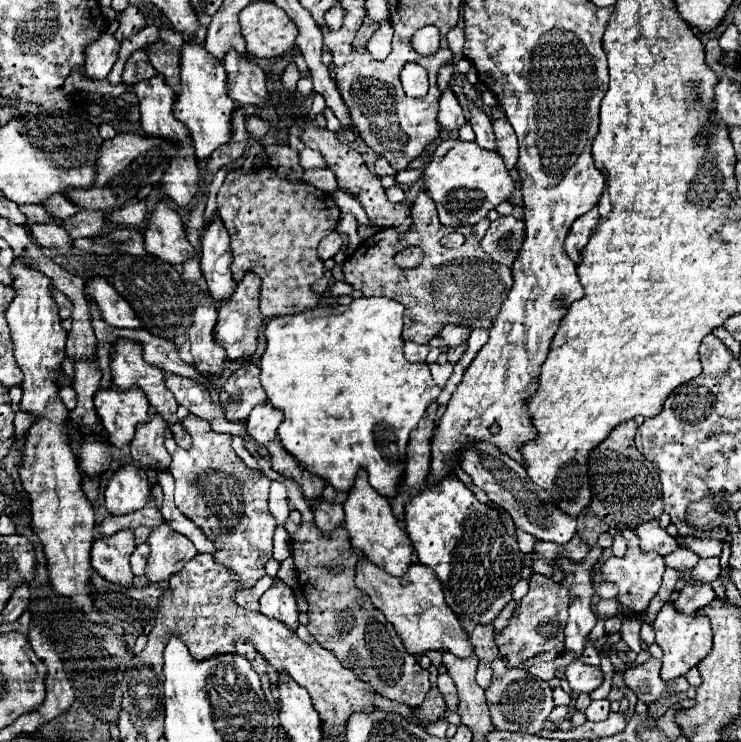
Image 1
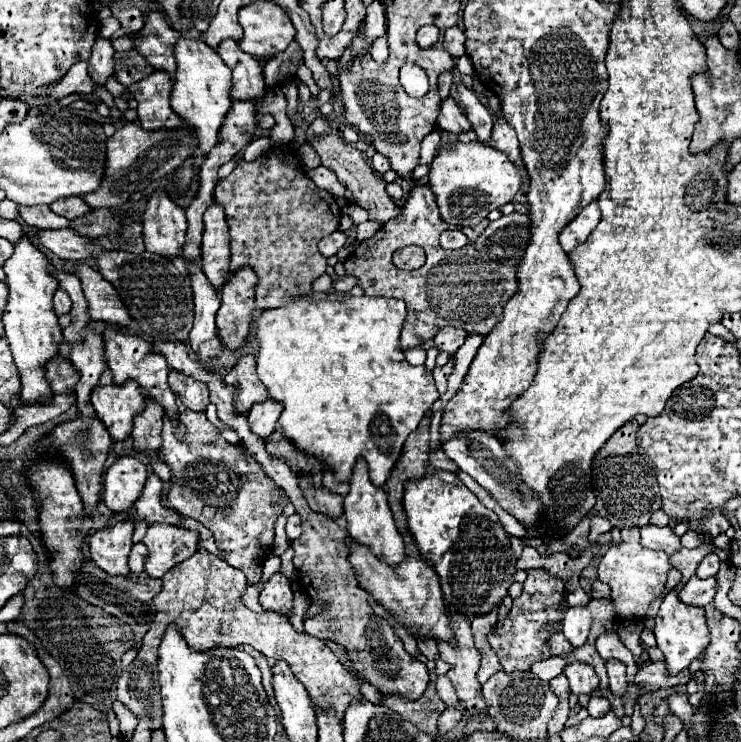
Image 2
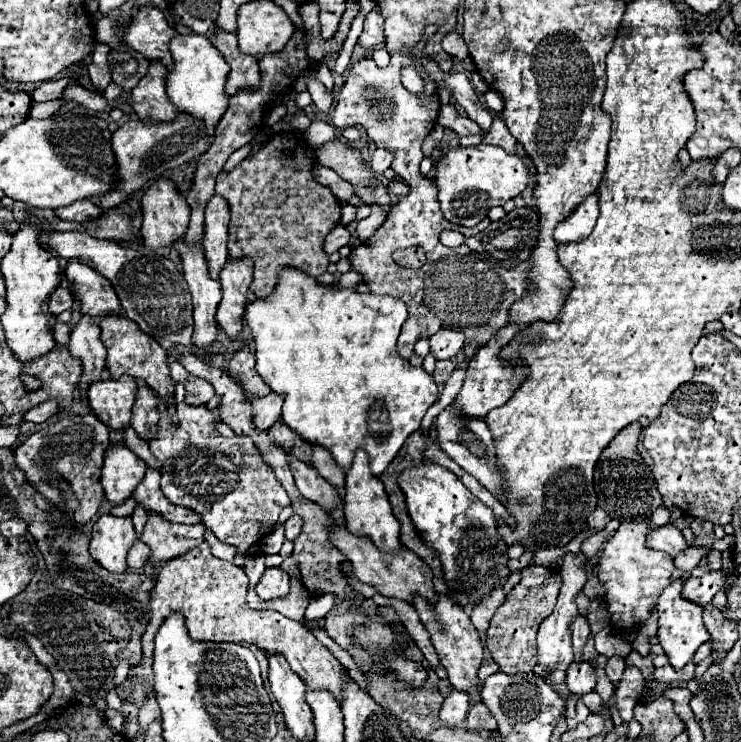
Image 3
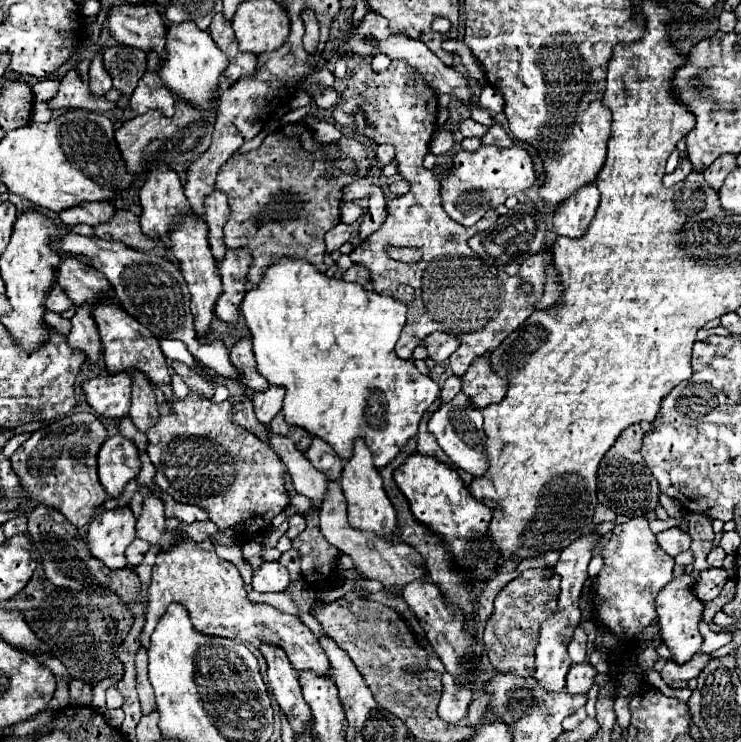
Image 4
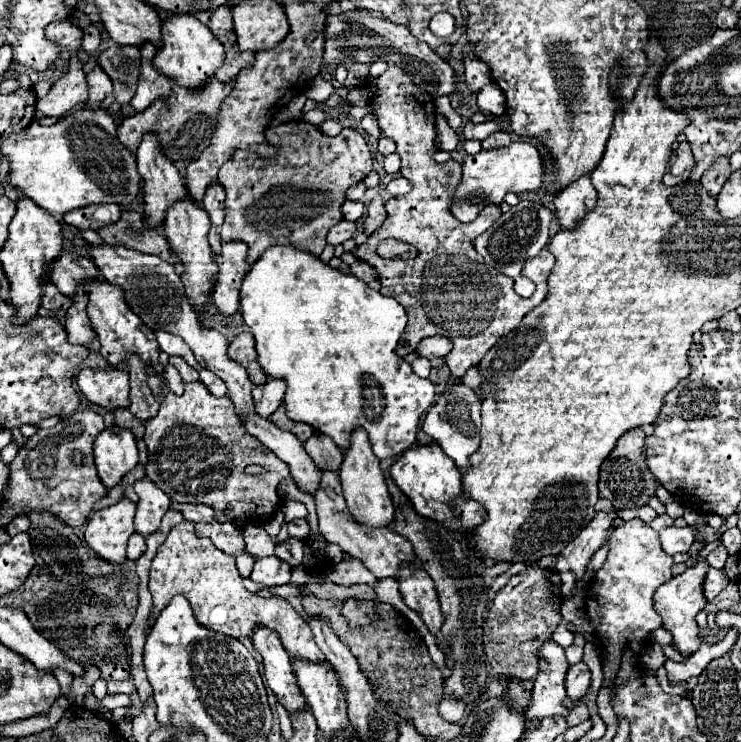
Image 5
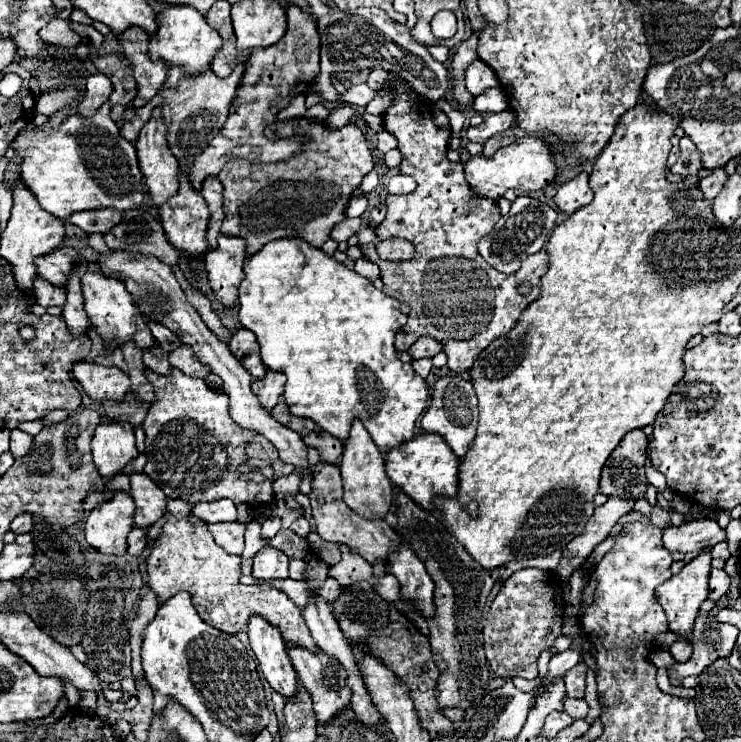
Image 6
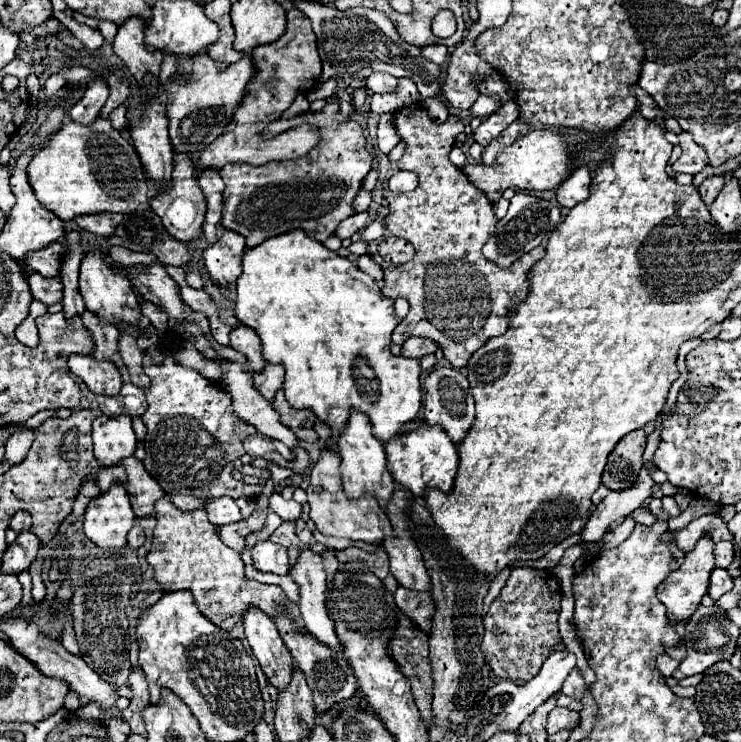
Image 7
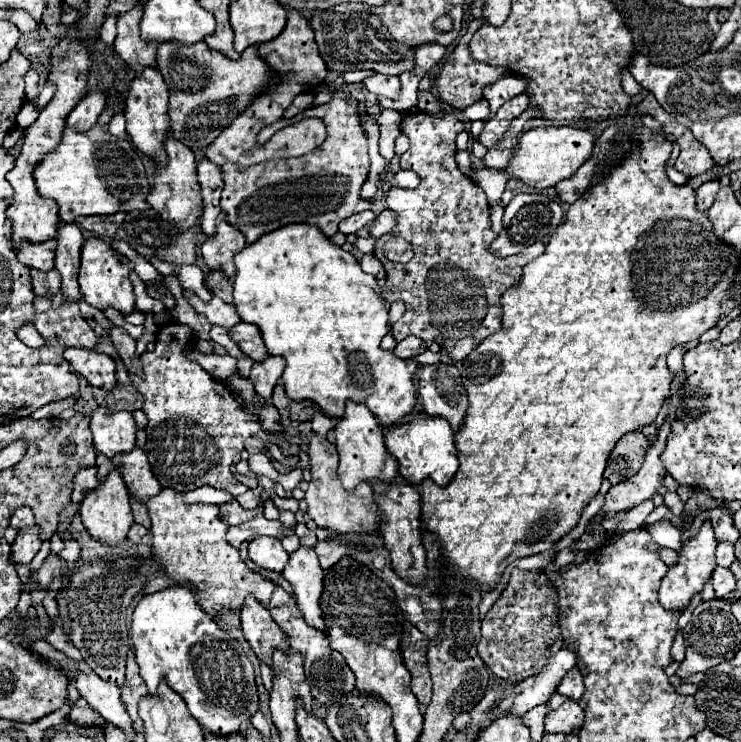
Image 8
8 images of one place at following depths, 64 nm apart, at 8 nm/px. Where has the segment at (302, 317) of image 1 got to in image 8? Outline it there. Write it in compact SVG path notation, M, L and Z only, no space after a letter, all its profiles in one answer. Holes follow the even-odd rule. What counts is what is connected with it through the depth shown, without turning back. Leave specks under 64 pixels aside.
M290 224L288 228L262 236L256 244L248 244L236 256L236 268L236 312L244 322L260 328L270 356L282 356L286 360L282 384L290 400L310 400L330 418L342 418L348 400L362 402L382 428L390 428L414 412L414 374L418 362L396 358L392 352L382 352L380 342L390 332L390 302L382 298L376 278L366 274L350 252L344 252L326 236L320 236L310 224Z

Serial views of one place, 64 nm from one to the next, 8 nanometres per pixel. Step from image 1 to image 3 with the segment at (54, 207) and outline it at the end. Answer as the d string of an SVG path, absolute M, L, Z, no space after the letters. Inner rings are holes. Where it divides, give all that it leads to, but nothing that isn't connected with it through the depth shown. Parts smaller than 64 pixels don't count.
M76 200L68 206L60 206L56 208L56 216L64 218L64 220L74 220L74 222L84 222L92 216L100 216L100 208L96 208L96 204L92 204L90 200Z

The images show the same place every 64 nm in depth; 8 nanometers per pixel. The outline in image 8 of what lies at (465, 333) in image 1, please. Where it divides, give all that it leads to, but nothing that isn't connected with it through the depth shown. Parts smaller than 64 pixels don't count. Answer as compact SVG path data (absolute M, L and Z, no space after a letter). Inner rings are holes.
M408 336L402 342L398 342L394 354L400 356L400 358L414 358L414 356L426 352L426 350L428 350L428 344L424 340L420 340L416 336Z

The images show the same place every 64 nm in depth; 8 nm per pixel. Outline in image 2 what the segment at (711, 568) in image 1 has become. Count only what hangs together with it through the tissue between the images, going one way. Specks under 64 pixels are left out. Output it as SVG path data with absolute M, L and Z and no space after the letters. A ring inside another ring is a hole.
M708 554L702 558L702 562L698 564L696 568L696 576L700 578L710 578L710 576L716 576L718 574L718 568L720 568L720 560L716 554Z

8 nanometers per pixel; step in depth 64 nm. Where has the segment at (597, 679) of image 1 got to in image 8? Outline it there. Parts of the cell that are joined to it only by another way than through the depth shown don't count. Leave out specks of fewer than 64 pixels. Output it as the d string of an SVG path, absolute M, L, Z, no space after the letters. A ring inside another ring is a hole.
M572 668L572 672L568 672L568 676L564 676L562 684L558 686L558 692L572 698L572 700L580 700L584 694L584 682L582 682L582 674L578 668Z

